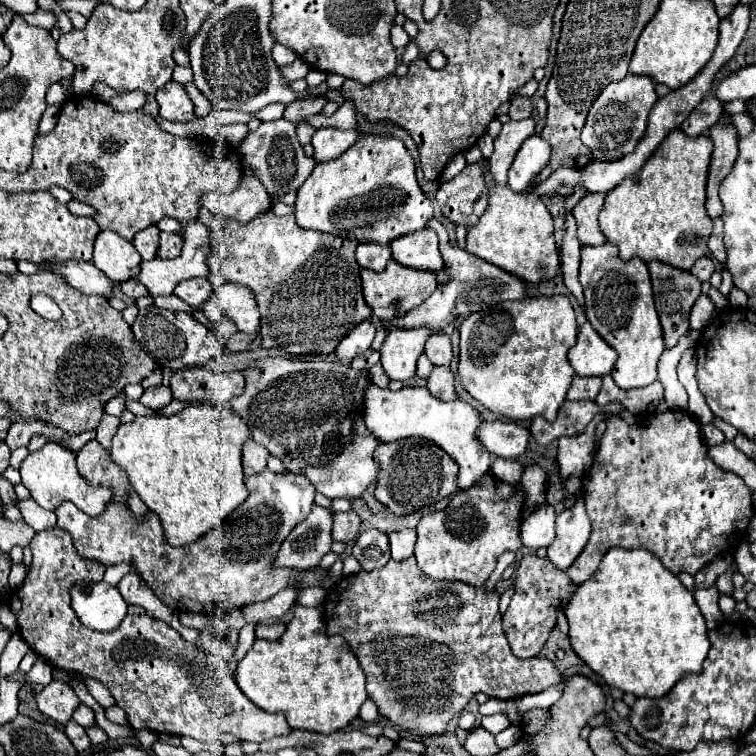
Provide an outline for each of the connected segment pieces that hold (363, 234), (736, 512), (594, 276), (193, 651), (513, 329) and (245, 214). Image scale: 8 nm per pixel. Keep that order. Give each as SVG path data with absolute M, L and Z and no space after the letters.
M363 135L341 157L317 163L295 201L299 227L355 237L359 243L387 245L401 235L421 231L431 217L433 205L417 185L413 157L393 137Z
M667 411L663 415L645 415L641 425L627 425L619 417L607 419L607 429L599 439L595 463L583 475L583 499L593 523L587 547L577 561L567 569L575 583L585 583L599 567L601 557L611 547L649 549L675 575L695 575L703 565L719 555L731 553L745 537L749 519L753 517L751 489L739 479L713 463L707 455L707 445L701 439L701 427L687 411Z
M611 243L581 247L581 285L585 287L585 313L593 329L619 353L611 377L621 389L647 387L657 381L657 361L665 349L663 331L653 303L651 279L641 259L621 261Z
M61 527L36 533L29 546L33 556L31 573L25 577L25 583L9 599L9 609L17 615L23 639L35 653L47 659L53 667L69 673L83 673L103 683L111 691L115 703L121 709L125 709L127 719L135 731L149 729L155 733L193 737L197 741L217 741L221 733L233 733L241 741L253 743L287 735L291 731L283 715L261 711L239 691L235 675L227 661L203 649L197 649L167 623L157 621L149 615L127 614L119 627L111 631L111 635L95 633L83 627L83 623L79 623L75 611L71 609L69 587L75 585L77 581L101 581L105 573L103 563L85 563L85 559L79 559L79 555L75 555L71 535L67 535L67 531L63 531Z
M565 295L503 301L471 313L459 327L459 375L473 399L509 419L537 415L555 421L575 375L567 351L577 343L577 321Z
M244 174L240 186L233 193L225 194L217 191L203 193L201 207L217 215L237 219L239 223L249 223L253 217L267 211L271 203L261 182L255 176Z

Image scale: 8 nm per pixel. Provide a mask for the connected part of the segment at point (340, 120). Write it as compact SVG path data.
M343 103L337 113L333 113L331 117L321 117L313 115L307 119L315 129L317 127L337 127L337 129L353 129L355 127L355 107L351 103Z

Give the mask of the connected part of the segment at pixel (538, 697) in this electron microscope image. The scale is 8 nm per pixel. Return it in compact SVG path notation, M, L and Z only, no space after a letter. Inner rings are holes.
M559 683L555 687L547 687L547 691L541 691L541 693L535 693L535 695L525 695L525 697L515 699L515 701L517 701L521 713L525 713L531 707L551 707L561 699L563 689L565 689L565 683Z

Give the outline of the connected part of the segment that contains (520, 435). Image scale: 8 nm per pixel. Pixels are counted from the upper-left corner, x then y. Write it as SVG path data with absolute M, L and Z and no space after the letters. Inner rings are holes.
M483 421L477 431L479 443L483 443L483 447L487 447L491 455L511 459L517 459L519 455L525 453L529 437L531 433L525 427L505 421L493 421L493 423Z

